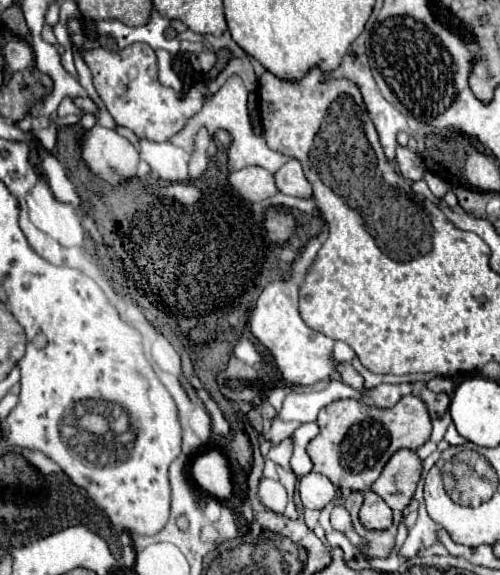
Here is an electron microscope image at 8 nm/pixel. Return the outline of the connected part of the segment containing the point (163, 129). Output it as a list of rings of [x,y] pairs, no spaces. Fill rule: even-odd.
[[[135,43],[121,53],[111,53],[107,49],[93,49],[83,53],[85,63],[93,71],[93,81],[99,97],[105,107],[113,115],[115,123],[131,129],[139,139],[163,143],[169,141],[175,133],[179,133],[187,121],[201,111],[205,103],[205,93],[209,87],[209,79],[195,81],[187,91],[187,103],[181,93],[175,89],[167,89],[157,79],[157,57],[155,51],[145,43]]]

